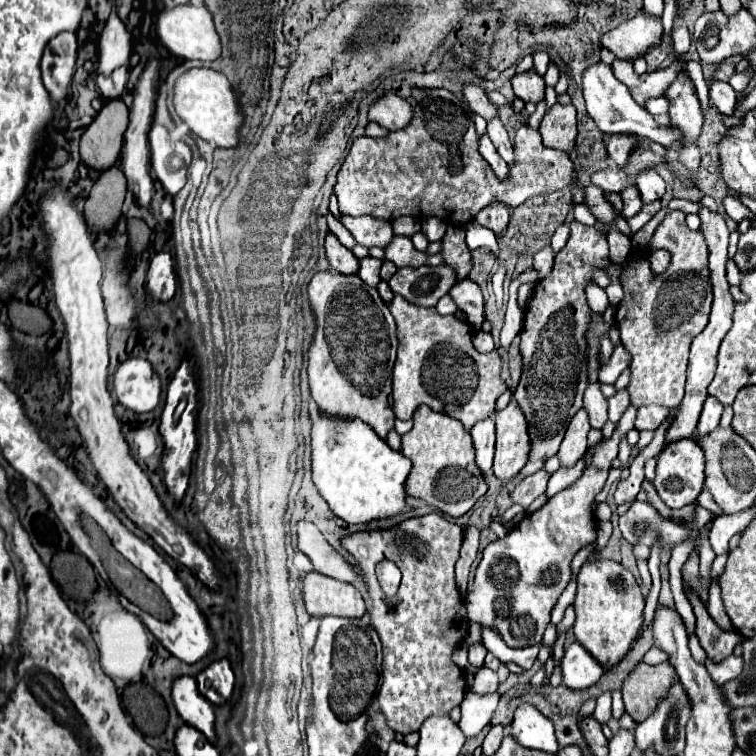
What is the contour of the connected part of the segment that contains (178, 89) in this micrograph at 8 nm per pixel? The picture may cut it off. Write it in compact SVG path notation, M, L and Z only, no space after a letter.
M191 69L185 75L181 75L177 79L175 85L175 97L173 97L173 105L177 115L189 125L189 129L213 143L215 147L237 147L239 145L239 131L241 125L245 121L245 115L239 109L239 101L237 95L231 89L229 79L223 73L217 73L213 69Z

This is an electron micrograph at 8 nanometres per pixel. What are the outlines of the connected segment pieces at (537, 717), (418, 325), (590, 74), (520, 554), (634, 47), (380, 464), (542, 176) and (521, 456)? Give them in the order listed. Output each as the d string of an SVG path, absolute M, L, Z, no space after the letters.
M523 703L515 711L515 719L509 725L511 737L515 737L523 747L529 749L539 749L545 753L557 753L559 745L553 733L551 721L543 717L533 705Z
M399 295L393 297L389 309L395 317L397 337L401 343L397 351L397 363L393 369L393 401L397 419L411 419L419 405L429 405L431 409L461 421L467 429L471 429L477 421L487 419L495 409L495 399L508 390L506 384L501 381L501 355L497 351L491 351L487 355L477 353L471 341L471 327L459 321L455 315L443 317L435 309L415 309L415 305L403 301L403 297Z
M595 63L585 71L583 95L587 101L587 113L595 121L595 125L599 127L601 133L631 133L631 135L647 137L663 147L671 147L671 145L679 143L683 137L683 133L679 129L675 129L673 125L655 123L655 119L639 103L635 103L629 89L619 79L615 79L611 67L605 63Z
M627 407L627 411L623 413L615 433L611 439L603 439L601 443L597 443L595 447L591 447L585 453L587 459L587 469L585 473L567 489L563 489L561 493L553 495L539 511L527 515L513 531L507 533L505 539L497 539L493 543L489 543L483 551L483 559L477 567L477 575L475 575L475 587L473 591L465 597L465 605L467 605L467 615L469 621L481 623L481 625L489 625L493 627L503 641L509 647L531 647L535 643L541 643L543 639L543 631L551 621L551 609L555 607L557 599L561 597L561 593L565 591L569 579L571 579L571 561L575 557L575 553L581 547L587 547L591 543L597 541L597 527L599 521L593 515L593 501L595 495L603 489L607 473L611 469L611 461L617 457L617 449L619 449L619 441L621 435L625 435L627 431L633 429L637 417L637 407Z
M639 11L633 19L621 23L601 37L601 45L617 55L617 59L631 59L643 51L655 49L661 43L663 27L659 19L653 19Z
M315 413L311 429L313 449L313 483L331 511L347 523L369 523L375 519L395 517L405 511L405 479L411 461L393 451L369 425L347 419L327 419Z
M415 89L411 103L415 117L407 129L391 131L383 139L357 137L353 141L337 173L335 185L339 211L343 215L371 215L385 221L401 215L423 221L423 218L435 215L450 223L465 225L491 201L503 201L509 207L517 207L533 195L565 187L571 187L574 203L585 203L584 190L573 181L575 163L571 157L563 151L543 147L539 133L531 127L517 130L515 163L508 178L499 181L477 151L479 141L473 117L467 115L467 107L461 99L445 89Z
M511 401L505 409L495 411L497 423L497 447L493 473L501 481L513 479L529 459L531 437L521 407Z

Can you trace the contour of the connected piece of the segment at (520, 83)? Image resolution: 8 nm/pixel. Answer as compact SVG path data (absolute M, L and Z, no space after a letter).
M529 69L525 73L517 73L513 75L511 79L511 85L513 85L513 93L523 99L525 103L531 101L531 103L539 103L543 99L543 91L545 91L545 81L543 77L535 71L535 69Z

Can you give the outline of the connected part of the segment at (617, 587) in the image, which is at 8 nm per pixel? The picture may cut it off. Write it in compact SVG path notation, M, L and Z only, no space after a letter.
M595 559L587 561L577 575L577 597L575 597L575 639L599 661L599 665L607 671L615 667L635 643L641 625L643 625L643 609L645 597L635 577L617 561Z

